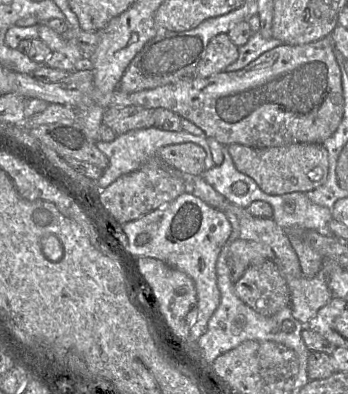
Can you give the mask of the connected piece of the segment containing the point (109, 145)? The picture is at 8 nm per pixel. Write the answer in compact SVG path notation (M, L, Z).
M150 127L139 130L132 130L125 134L117 136L117 138L112 142L97 141L97 148L105 154L109 159L109 166L102 177L97 181L100 189L105 189L111 185L120 176L134 172L140 169L149 160L156 157L159 149L167 145L181 144L186 142L192 142L201 146L206 151L205 158L205 170L211 169L215 166L212 158L211 149L206 141L206 138L202 138L193 135L184 130L182 131L165 131L157 127Z

